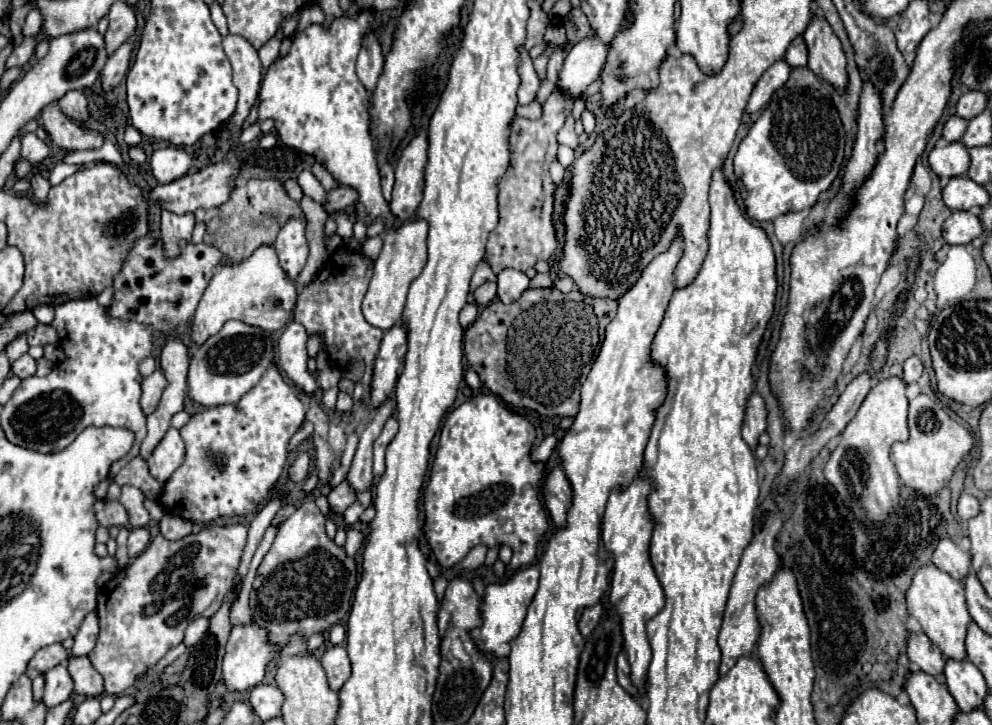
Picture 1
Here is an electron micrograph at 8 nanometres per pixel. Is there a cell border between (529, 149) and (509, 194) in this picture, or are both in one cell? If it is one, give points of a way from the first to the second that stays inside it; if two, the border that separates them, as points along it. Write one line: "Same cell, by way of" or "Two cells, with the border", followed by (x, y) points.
Same cell, by way of (520, 171)

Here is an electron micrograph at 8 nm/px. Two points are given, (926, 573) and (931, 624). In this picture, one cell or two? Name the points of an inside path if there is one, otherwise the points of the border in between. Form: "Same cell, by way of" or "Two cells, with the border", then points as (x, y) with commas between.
Same cell, by way of (942, 616)

